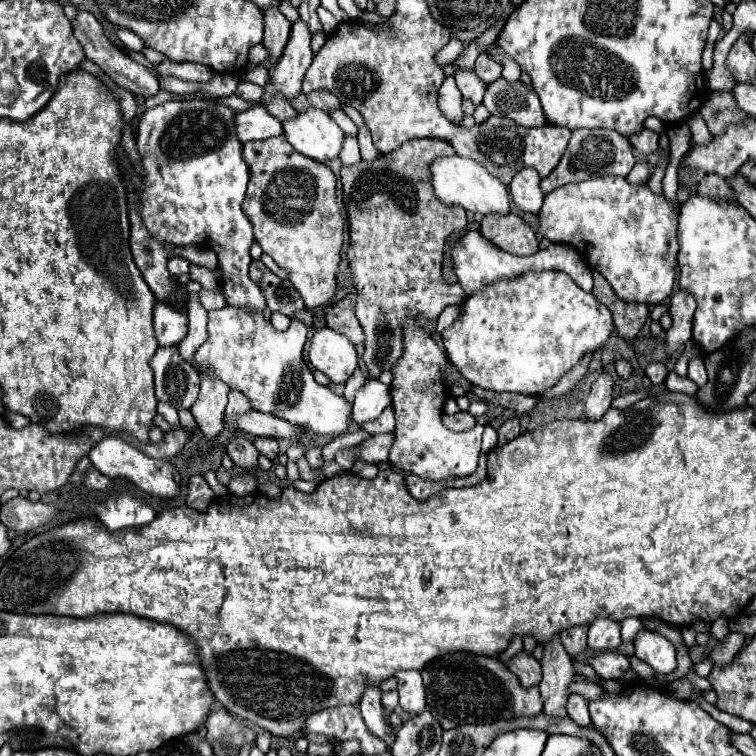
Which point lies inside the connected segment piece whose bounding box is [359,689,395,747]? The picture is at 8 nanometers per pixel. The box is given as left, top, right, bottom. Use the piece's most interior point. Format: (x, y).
(371, 709)

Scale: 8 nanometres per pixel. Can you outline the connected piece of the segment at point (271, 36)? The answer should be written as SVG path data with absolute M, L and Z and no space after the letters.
M279 5L263 9L263 21L265 21L263 45L269 49L269 61L277 61L277 57L281 57L281 49L285 49L285 41L289 39L291 23L279 11Z

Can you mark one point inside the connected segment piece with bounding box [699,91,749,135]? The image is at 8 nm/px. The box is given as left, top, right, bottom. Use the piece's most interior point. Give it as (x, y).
(719, 109)

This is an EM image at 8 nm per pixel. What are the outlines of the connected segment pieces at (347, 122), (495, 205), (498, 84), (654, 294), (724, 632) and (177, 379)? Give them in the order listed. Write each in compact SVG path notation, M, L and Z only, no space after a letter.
M337 111L337 113L329 113L333 117L333 121L341 127L341 131L347 135L347 137L355 137L357 135L357 125L343 113L343 111Z
M453 155L453 157L437 157L431 165L431 185L435 191L435 197L443 203L443 205L459 205L465 211L473 211L473 213L481 213L481 215L489 215L489 213L509 213L509 193L507 187L497 181L497 177L493 177L483 165L479 165L477 161Z
M499 77L487 85L483 105L491 115L509 117L523 127L541 127L547 123L537 93L525 87L521 81L509 83Z
M595 177L583 183L571 183L549 193L539 211L541 233L549 241L565 241L573 245L585 261L605 275L617 297L657 305L673 293L677 277L677 211L663 195L651 193L647 185L629 185L623 177Z
M721 617L717 621L713 622L710 632L718 641L723 641L723 639L730 633L727 620Z
M177 345L159 347L149 361L155 373L155 395L177 409L189 409L197 401L199 373L181 355Z

